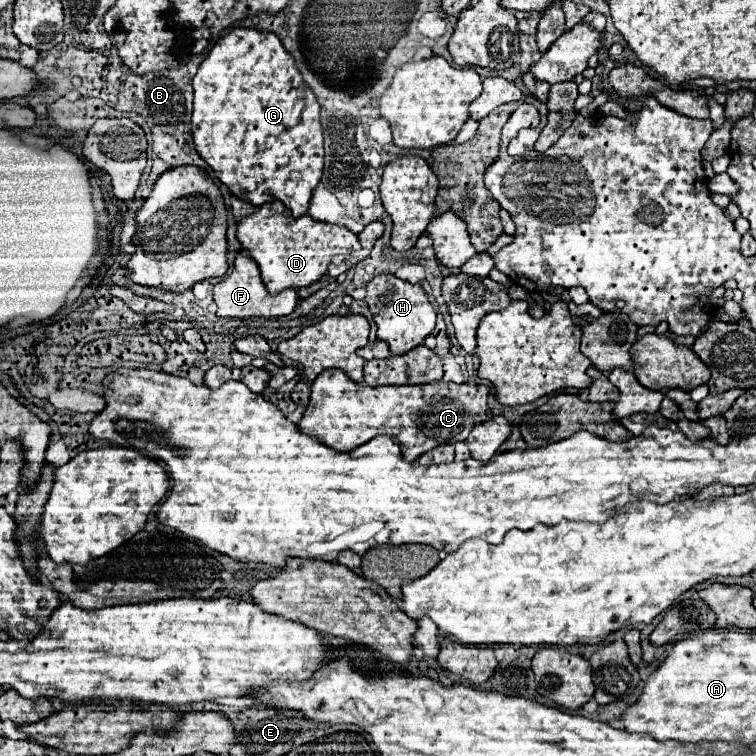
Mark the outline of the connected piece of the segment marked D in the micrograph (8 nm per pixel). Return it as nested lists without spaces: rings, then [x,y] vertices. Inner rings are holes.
[[[268,202],[256,208],[254,214],[242,218],[238,222],[238,240],[250,258],[256,260],[262,280],[270,294],[280,294],[286,288],[304,288],[312,282],[320,280],[332,256],[344,254],[348,256],[354,250],[360,250],[358,236],[338,224],[326,224],[312,220],[312,216],[304,214],[294,218],[288,208],[280,202]]]

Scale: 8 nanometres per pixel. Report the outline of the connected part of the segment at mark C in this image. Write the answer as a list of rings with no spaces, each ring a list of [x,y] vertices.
[[[324,370],[310,390],[310,404],[298,430],[322,444],[350,452],[360,444],[386,434],[400,448],[408,462],[418,460],[424,452],[440,446],[466,440],[472,426],[488,420],[488,386],[476,384],[454,384],[454,382],[432,382],[416,386],[380,386],[372,388],[362,382],[350,380],[340,370]]]

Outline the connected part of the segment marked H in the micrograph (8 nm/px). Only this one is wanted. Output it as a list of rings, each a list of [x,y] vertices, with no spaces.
[[[378,274],[366,284],[368,296],[364,302],[372,312],[372,320],[378,326],[378,338],[390,344],[392,354],[406,354],[414,346],[422,344],[424,338],[434,330],[436,312],[420,284],[404,282],[392,274]]]

